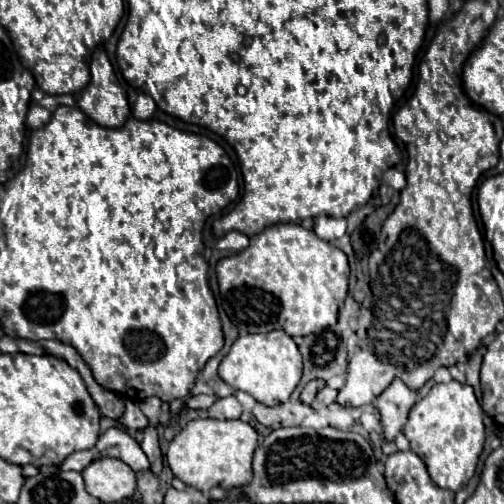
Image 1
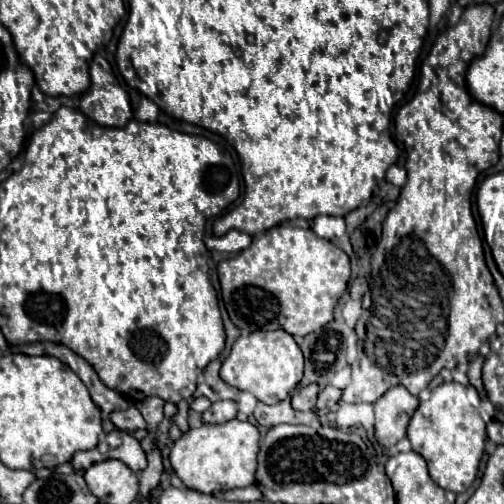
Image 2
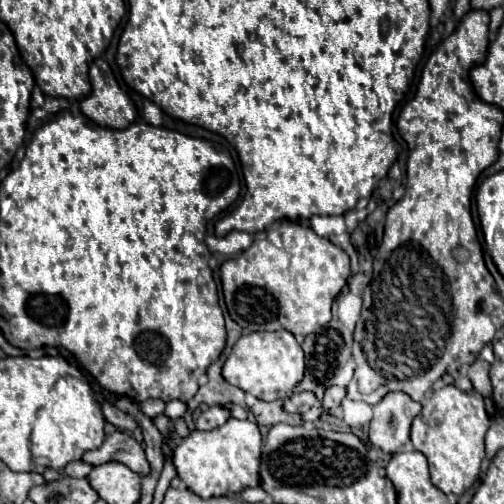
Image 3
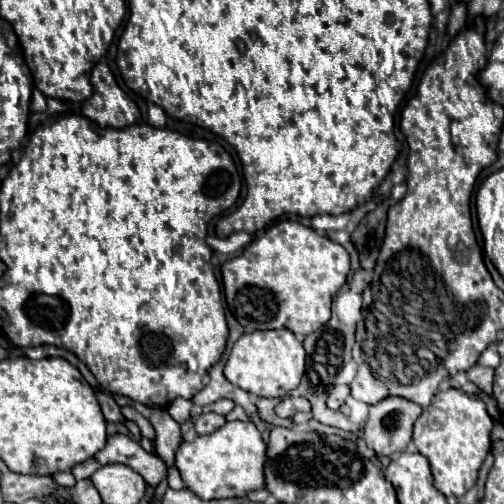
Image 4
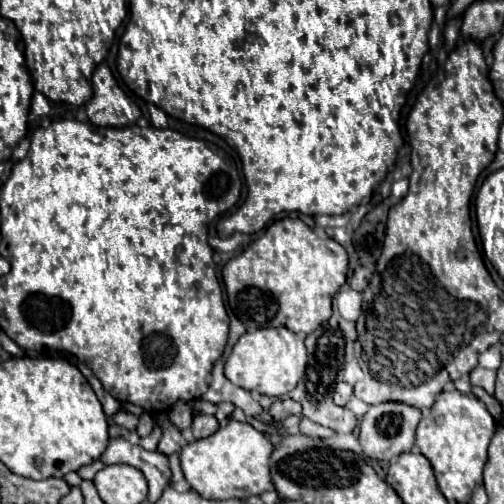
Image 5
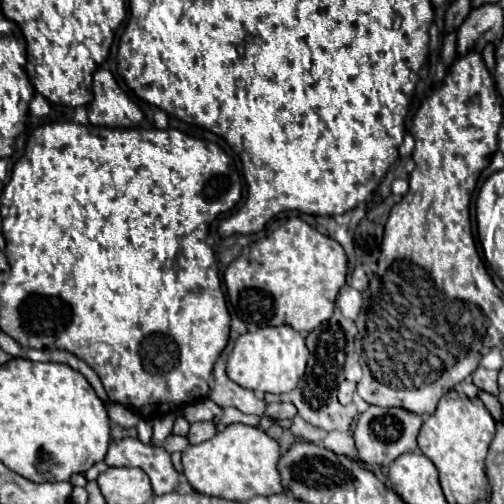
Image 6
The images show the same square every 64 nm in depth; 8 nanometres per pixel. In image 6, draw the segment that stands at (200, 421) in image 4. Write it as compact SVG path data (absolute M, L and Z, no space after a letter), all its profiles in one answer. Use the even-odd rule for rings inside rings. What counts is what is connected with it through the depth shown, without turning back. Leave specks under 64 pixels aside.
M194 422L190 426L188 440L190 440L190 444L200 444L200 442L212 438L214 434L216 434L216 424L214 422Z

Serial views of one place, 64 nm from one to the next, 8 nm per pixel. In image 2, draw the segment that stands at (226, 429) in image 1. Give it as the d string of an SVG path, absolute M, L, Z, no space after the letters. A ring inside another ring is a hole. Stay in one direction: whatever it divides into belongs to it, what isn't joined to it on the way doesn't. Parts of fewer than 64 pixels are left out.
M228 420L224 424L200 424L184 432L170 450L170 464L176 476L192 490L214 494L232 488L246 488L254 484L256 452L260 432L250 422Z

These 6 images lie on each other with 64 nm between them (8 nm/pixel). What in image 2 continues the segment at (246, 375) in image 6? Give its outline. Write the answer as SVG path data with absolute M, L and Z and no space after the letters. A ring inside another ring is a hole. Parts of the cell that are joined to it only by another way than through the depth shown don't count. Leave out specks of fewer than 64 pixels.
M284 330L274 332L252 332L248 336L240 336L228 358L222 362L220 378L244 392L254 394L264 404L278 404L290 396L290 392L302 380L304 358L294 342L294 338Z

